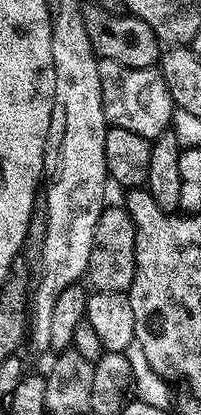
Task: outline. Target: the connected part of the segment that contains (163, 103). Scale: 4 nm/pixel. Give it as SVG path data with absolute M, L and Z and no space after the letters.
M99 59L98 69L107 125L132 130L132 134L140 134L151 142L171 127L176 107L165 78L157 67L129 68L120 62Z

